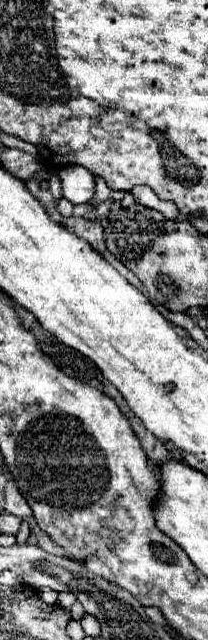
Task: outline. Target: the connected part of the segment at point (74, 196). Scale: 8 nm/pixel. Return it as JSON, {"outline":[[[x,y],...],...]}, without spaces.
{"outline":[[[64,166],[60,172],[64,198],[68,198],[72,204],[84,204],[90,202],[96,192],[96,178],[90,170],[84,170],[84,166]]]}

